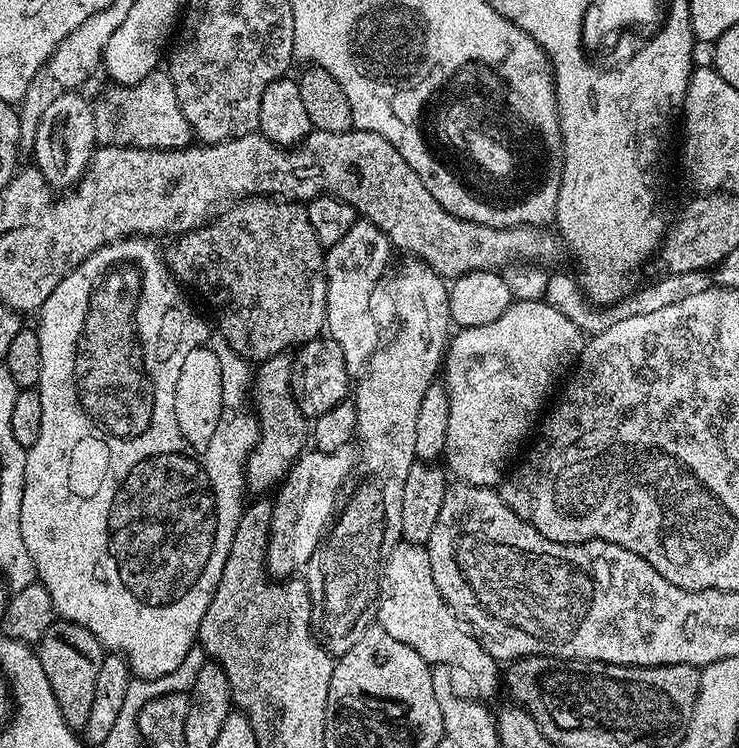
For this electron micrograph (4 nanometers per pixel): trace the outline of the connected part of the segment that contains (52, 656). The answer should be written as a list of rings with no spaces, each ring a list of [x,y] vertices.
[[[57,620],[39,641],[38,655],[51,689],[54,690],[55,700],[62,710],[62,716],[73,731],[83,731],[87,719],[90,718],[91,705],[94,703],[99,667],[106,655],[104,649],[85,627]]]

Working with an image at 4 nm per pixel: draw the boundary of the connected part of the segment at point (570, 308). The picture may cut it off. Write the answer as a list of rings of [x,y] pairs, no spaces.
[[[686,270],[685,272],[669,272],[661,275],[661,280],[642,289],[632,298],[625,297],[611,306],[597,306],[584,295],[575,275],[567,276],[564,272],[552,272],[546,282],[546,294],[544,301],[554,310],[562,310],[574,326],[578,326],[585,334],[595,334],[614,326],[614,322],[622,322],[622,318],[630,318],[638,314],[650,314],[653,310],[662,310],[674,302],[683,302],[686,298],[691,298],[693,294],[702,294],[702,290],[713,287],[714,276],[708,270]]]

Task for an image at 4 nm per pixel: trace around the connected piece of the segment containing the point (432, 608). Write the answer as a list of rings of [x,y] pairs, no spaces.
[[[397,542],[392,551],[384,557],[380,569],[380,594],[374,605],[375,623],[386,634],[398,638],[398,642],[406,642],[410,650],[418,650],[422,658],[430,666],[444,664],[450,670],[452,689],[462,698],[491,701],[491,696],[502,688],[502,668],[493,656],[485,650],[483,644],[465,625],[452,607],[442,598],[438,586],[434,586],[434,574],[430,570],[430,554],[423,544],[405,544]]]

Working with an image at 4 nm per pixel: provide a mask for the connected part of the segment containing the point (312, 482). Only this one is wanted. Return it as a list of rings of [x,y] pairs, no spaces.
[[[352,444],[342,446],[342,450],[337,452],[305,450],[300,453],[288,475],[275,489],[274,499],[271,501],[272,517],[264,559],[264,567],[268,569],[269,576],[292,578],[299,573],[296,572],[299,568],[300,571],[307,569],[314,550],[324,539],[337,515],[338,501],[341,499],[340,487],[347,476],[349,479],[357,459],[358,452]]]

